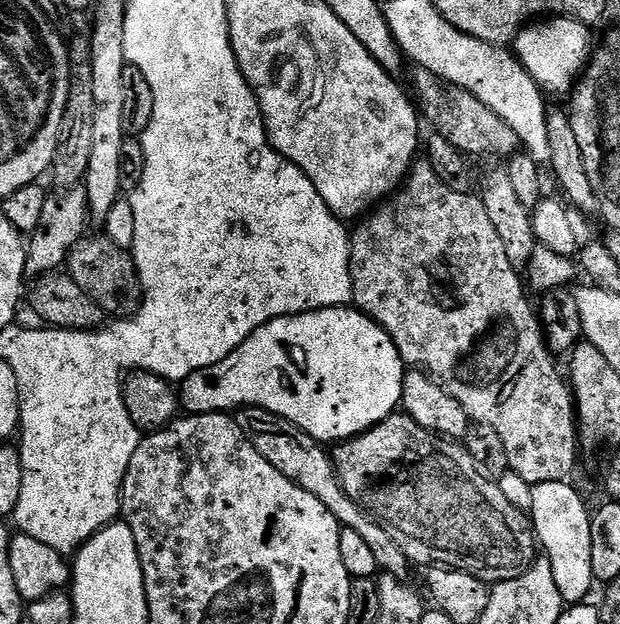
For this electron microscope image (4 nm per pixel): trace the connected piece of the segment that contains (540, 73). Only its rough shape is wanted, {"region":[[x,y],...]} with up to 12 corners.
{"region":[[577,18],[525,25],[514,57],[545,95],[575,87],[594,50]]}

